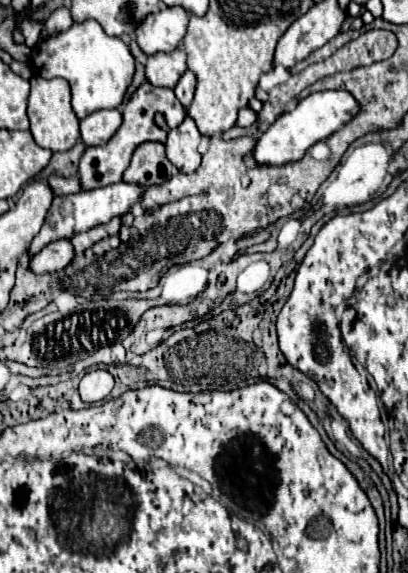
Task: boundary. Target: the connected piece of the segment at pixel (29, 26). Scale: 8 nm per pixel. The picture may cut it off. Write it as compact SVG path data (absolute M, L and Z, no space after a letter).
M28 18L28 20L24 20L22 22L22 32L24 32L24 38L26 38L26 44L32 48L32 46L36 46L36 42L38 42L38 36L40 36L40 30L42 30L42 24L40 22L34 22L32 18Z

